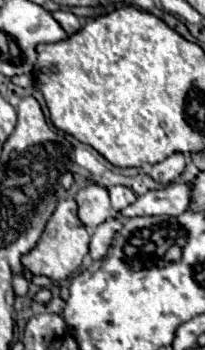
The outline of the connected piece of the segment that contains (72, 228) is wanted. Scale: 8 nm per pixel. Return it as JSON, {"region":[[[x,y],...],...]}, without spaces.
{"region":[[[74,199],[60,201],[54,215],[46,223],[46,229],[38,245],[30,253],[26,253],[26,257],[22,257],[22,263],[32,275],[44,275],[52,281],[74,277],[80,271],[84,257],[88,255],[88,239],[90,239],[88,231],[76,215],[76,201]]]}

